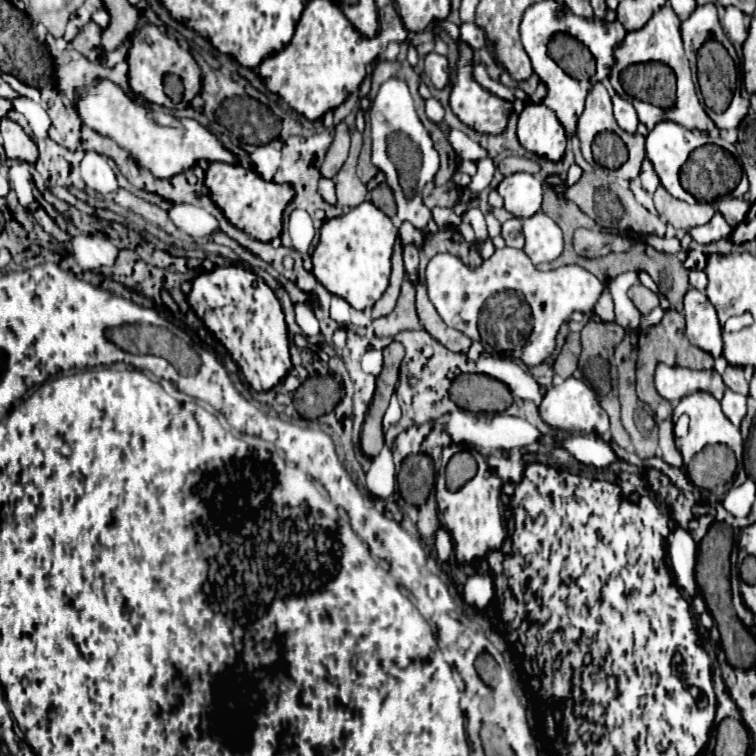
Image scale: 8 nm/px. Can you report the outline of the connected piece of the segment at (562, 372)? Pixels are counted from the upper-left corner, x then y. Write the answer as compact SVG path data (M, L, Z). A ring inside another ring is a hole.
M568 334L566 344L562 346L562 352L558 354L552 366L554 372L562 378L570 378L578 368L578 356L580 356L580 334Z

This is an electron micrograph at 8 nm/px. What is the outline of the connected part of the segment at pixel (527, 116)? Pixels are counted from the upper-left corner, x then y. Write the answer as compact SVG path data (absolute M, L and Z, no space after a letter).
M526 104L518 116L520 144L552 162L558 162L566 150L566 132L556 114L544 104Z

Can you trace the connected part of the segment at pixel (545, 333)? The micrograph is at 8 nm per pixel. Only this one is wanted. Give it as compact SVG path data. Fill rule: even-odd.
M502 248L496 250L480 268L468 268L452 254L436 254L426 266L426 288L430 302L438 310L440 318L450 326L472 340L480 340L478 336L478 316L482 304L500 290L514 290L524 296L526 304L532 312L532 330L526 342L514 350L512 354L520 358L520 362L528 368L542 364L556 346L556 334L564 320L570 318L572 312L590 312L604 292L604 282L600 282L592 272L582 266L562 266L550 272L540 272L532 266L530 258L524 250Z

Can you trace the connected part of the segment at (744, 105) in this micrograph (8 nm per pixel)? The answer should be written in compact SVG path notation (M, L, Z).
M742 81L738 82L737 89L729 107L719 116L716 116L707 107L706 112L710 112L716 127L720 130L730 130L730 128L738 128L740 122L746 118L748 110L750 110L750 102L741 96Z

